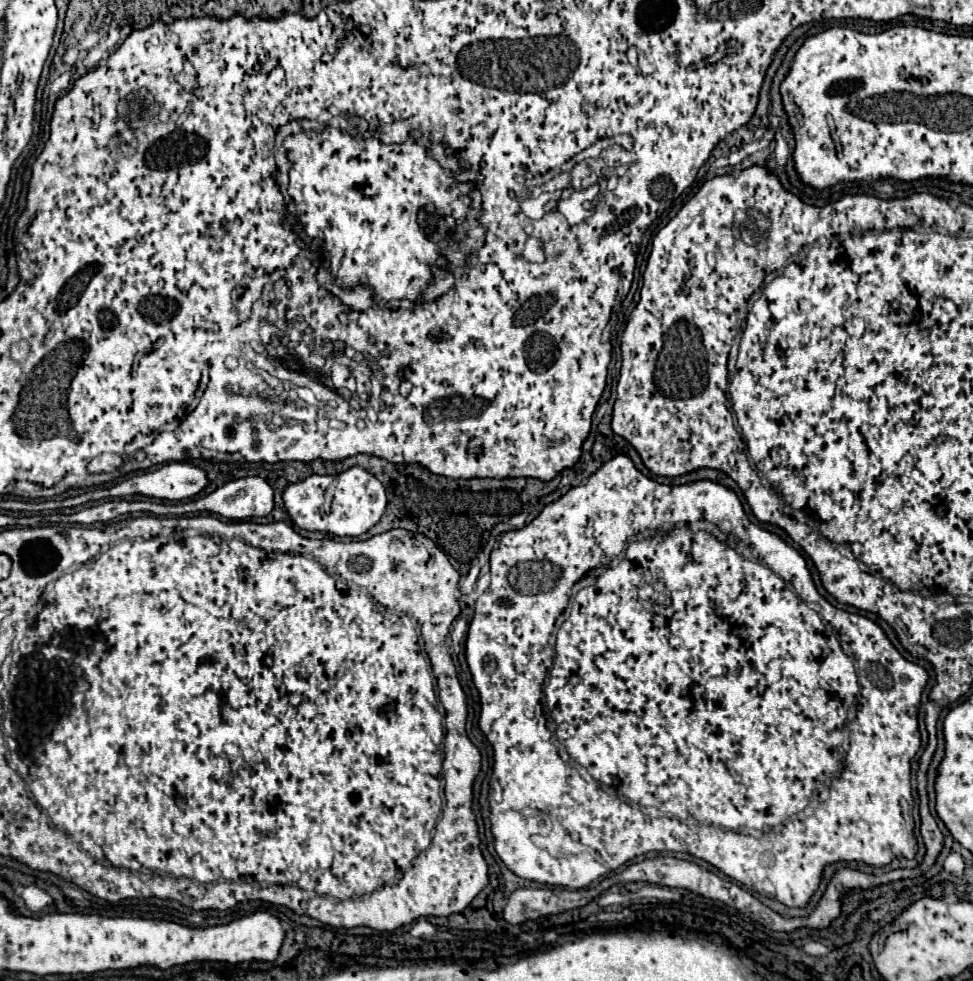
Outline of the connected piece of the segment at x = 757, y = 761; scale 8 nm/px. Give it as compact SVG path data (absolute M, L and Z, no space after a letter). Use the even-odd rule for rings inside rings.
M616 454L616 456L612 456L612 458L610 458L610 460L608 460L608 462L604 462L604 464L602 464L602 466L600 466L600 468L598 468L598 470L596 470L596 472L594 472L594 474L592 474L592 476L590 476L590 478L588 478L588 480L586 480L586 482L582 482L582 484L580 484L580 486L574 486L574 488L570 488L570 490L568 490L568 492L566 492L566 494L564 494L564 496L560 496L560 498L558 498L558 500L554 500L554 502L552 502L552 504L546 504L546 506L544 506L544 508L542 508L542 512L540 512L540 514L538 514L538 516L536 516L536 518L534 518L534 520L532 520L532 522L530 522L530 524L526 524L526 526L524 526L524 528L520 528L520 530L510 530L510 532L502 532L502 534L500 534L500 536L498 536L498 546L496 546L496 548L494 548L494 550L492 550L492 552L490 552L490 576L492 576L492 580L490 580L490 586L488 586L488 590L486 590L486 592L484 592L484 594L482 594L482 596L480 596L480 598L478 598L478 600L476 600L476 608L474 608L474 618L472 618L472 622L470 622L470 628L468 628L468 636L466 636L466 648L464 648L464 652L466 652L466 662L468 662L468 668L470 668L470 674L472 674L472 680L474 680L474 686L476 686L476 688L478 688L478 692L480 692L480 706L482 706L482 710L480 710L480 722L478 722L478 724L480 724L480 730L482 730L482 732L484 732L484 734L486 734L486 738L488 738L488 740L490 740L490 744L492 744L492 748L496 748L496 750L494 750L494 766L492 766L492 778L490 778L490 794L488 794L488 802L490 802L490 830L492 830L492 836L494 836L494 850L496 850L496 854L498 854L498 856L500 856L500 860L502 860L502 862L504 862L504 864L506 864L506 866L508 866L508 870L512 870L512 872L514 872L514 874L516 874L516 876L520 876L520 878L526 878L526 880L534 880L534 882L540 882L540 884L550 884L550 886L564 886L564 888L586 888L586 886L590 886L590 884L592 884L592 882L594 882L594 880L596 880L596 878L600 878L600 876L604 876L604 874L608 874L608 872L612 872L612 870L616 870L616 868L620 868L620 866L622 866L622 864L626 864L626 862L628 862L628 860L634 860L634 858L636 858L636 856L642 856L642 854L648 854L648 852L686 852L686 854L692 854L692 856L696 856L696 858L700 858L700 860L704 860L704 862L708 862L708 864L712 864L712 866L714 866L714 868L718 868L718 870L720 870L720 872L724 872L724 874L726 874L726 876L730 876L730 878L734 878L734 880L736 880L736 882L740 882L740 884L744 884L744 886L752 886L752 888L754 888L754 890L756 890L756 892L758 892L758 894L764 894L764 896L770 896L770 898L774 898L774 900L778 900L778 902L782 902L782 904L786 904L786 906L792 906L792 908L804 908L804 906L806 906L806 904L808 904L808 902L810 902L810 898L812 898L812 894L814 894L814 892L816 892L816 890L818 890L818 886L820 886L820 880L822 880L822 872L824 872L824 868L826 868L826 864L834 864L834 862L852 862L852 860L858 860L858 862L866 862L866 864L870 864L870 866L876 866L876 868L882 868L882 866L888 866L888 864L890 864L890 862L892 862L892 860L894 860L894 858L896 858L896 856L904 856L904 858L908 858L908 860L912 860L912 858L914 858L914 856L916 856L916 852L918 852L918 842L916 842L916 836L914 836L914 818L912 818L912 806L914 806L914 800L912 800L912 786L910 786L910 760L912 760L912 758L914 758L914 756L916 756L916 752L918 752L918 750L920 750L920 744L922 744L922 742L920 742L920 730L918 730L918 706L920 706L920 698L922 698L922 692L924 692L924 686L926 686L926 682L928 682L928 672L926 672L926 668L922 668L922 666L920 666L920 664L916 664L916 662L908 662L908 660L906 660L906 658L904 658L904 656L902 656L902 654L900 654L900 652L898 652L898 650L896 650L896 648L894 648L894 644L892 644L892 642L890 642L890 640L888 640L888 636L886 636L886 632L884 632L884 630L882 630L882 628L880 628L880 626L878 626L878 624L876 624L876 622L872 622L872 620L870 620L870 618L866 618L866 616L862 616L862 614L854 614L854 612L848 612L848 610L840 610L840 608L836 608L836 606L832 606L832 604L828 604L828 602L826 602L826 598L824 598L824 596L820 596L820 592L818 592L818 590L816 590L816 584L814 584L814 580L812 580L812 576L810 576L810 570L808 570L808 566L806 566L806 560L804 560L804 556L802 556L802 554L800 554L800 552L798 552L798 550L796 550L796 548L792 548L792 546L790 546L790 544L788 544L788 542L784 542L784 540L782 540L782 538L780 538L780 536L776 536L776 534L772 534L772 532L768 532L768 530L764 530L764 528L760 528L760 526L756 526L756 524L752 524L752 522L750 522L750 520L748 520L748 516L746 516L746 512L744 512L744 508L742 508L742 502L740 502L740 498L738 498L738 496L736 496L736 492L734 492L734 490L732 490L732 488L728 488L728 486L722 486L722 484L716 484L716 482L710 482L710 480L698 480L698 482L688 482L688 484L680 484L680 486L668 486L668 484L658 484L658 482L656 482L656 480L652 480L652 478L646 478L646 476L644 476L644 474L642 474L642 472L640 472L640 470L636 470L636 466L634 466L634 464L632 464L632 460L630 460L630 458L628 458L628 456L626 456L626 454ZM686 522L693 522L693 523L690 523L690 524L689 524L689 527L690 527L690 529L691 529L691 530L688 530L688 528L686 528L686 526L682 526L682 528L672 528L672 530L668 530L668 526L678 526L678 524L686 524ZM640 530L648 530L648 532L666 532L666 534L652 534L652 536L648 536L648 538L642 538L642 540L634 540L634 542L630 542L630 538L632 538L632 536L634 536L634 534L636 534L636 532L640 532ZM727 536L730 536L730 538L734 538L734 542L748 542L748 544L752 544L752 548L754 548L754 554L758 554L758 556L760 556L760 560L762 560L762 562L764 562L764 564L762 564L762 562L756 562L756 560L748 560L748 558L744 558L744 556L740 556L740 554L738 554L738 552L736 552L736 550L734 550L734 546L732 546L732 542L728 542L728 540L726 540L726 539L727 539ZM618 558L620 558L620 562L618 562L618 564L616 564L616 566L614 566L614 568L606 568L606 569L604 569L604 570L603 570L603 572L600 572L600 573L598 573L598 574L597 574L597 576L596 576L596 575L593 575L593 576L592 576L592 577L591 577L591 582L592 582L592 583L589 583L589 584L588 584L588 579L583 579L583 580L582 580L582 581L581 581L581 583L580 583L580 584L579 584L579 586L577 586L577 587L575 587L575 589L574 589L574 592L573 592L573 595L572 595L572 588L574 588L574 584L576 584L576 582L578 582L578 580L580 580L580 578L582 578L582 576L584 576L584 574L586 574L586 572L588 572L588 570L590 570L590 568L594 568L594 566L608 566L608 564L614 564L614 562L616 562L616 560L618 560ZM804 600L806 600L806 602L808 602L808 604L820 604L820 614L822 614L822 617L823 617L823 619L824 619L824 620L825 620L825 621L826 621L826 622L824 622L824 620L822 620L822 618L820 618L820 614L818 614L818 612L816 612L816 610L812 610L812 608L810 608L810 606L808 606L808 604L806 604L806 602L804 602ZM830 625L831 625L831 626L832 626L832 627L833 627L833 628L834 628L834 629L835 629L835 631L836 631L836 633L837 633L837 634L839 634L839 635L846 635L846 640L848 640L848 644L850 644L850 646L852 646L852 652L854 652L854 660L856 660L856 666L854 666L854 660L852 660L852 658L850 658L850 656L848 656L848 654L844 654L844 650L842 650L842 646L840 646L840 640L838 640L838 638L834 638L834 632L830 632ZM542 680L544 680L544 684L543 684L543 696L544 696L544 697L543 697L543 703L544 703L544 705L545 705L545 706L546 706L546 712L548 712L548 716L550 716L550 718L552 718L552 720L554 720L554 724L556 724L556 730L554 730L554 733L553 733L553 734L552 734L552 730L550 730L550 728L548 728L548 722L546 722L546 718L544 718L544 708L542 708L542 704L540 704L540 698L542 698L542 694L540 694L540 682L542 682ZM860 686L862 686L862 698L860 698L860 706L858 706L858 714L856 714L856 722L854 722L854 730L852 730L852 732L850 732L850 752L848 752L848 756L846 756L846 762L844 762L844 750L842 750L842 742L844 742L844 734L842 734L842 726L844 726L844 722L846 722L846 716L848 716L848 710L850 710L850 706L852 706L852 704L854 704L854 700L856 700L856 698L858 698L858 692L860 692ZM842 762L844 762L844 770L842 770L842 772L840 772L840 774L838 774L838 778L836 778L836 780L834 780L834 782L832 782L832 784L830 784L830 786L826 786L826 788L824 788L824 790L822 790L822 792L820 792L820 798L818 798L818 806L816 806L816 810L814 810L814 814L812 814L812 816L808 816L808 818L806 818L806 820L798 820L798 812L804 812L804 810L806 810L806 806L808 806L808 804L810 804L810 802L812 802L812 796L814 796L814 794L816 794L816 790L818 790L818 788L822 788L822 786L824 786L824 784L826 784L826 782L828 782L828 780L830 780L830 778L832 778L832 776L834 776L834 774L836 774L836 772L838 772L838 768L840 768L840 766L842 766Z

